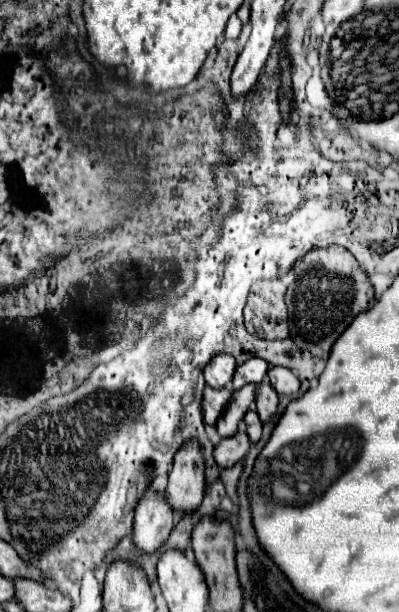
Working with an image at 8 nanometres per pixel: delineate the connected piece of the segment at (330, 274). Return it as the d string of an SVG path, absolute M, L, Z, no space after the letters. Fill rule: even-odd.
M342 246L308 252L302 260L296 262L294 274L296 280L288 286L286 292L290 336L300 350L308 350L312 356L328 358L338 336L374 300L374 288L366 272L358 266L356 258Z

